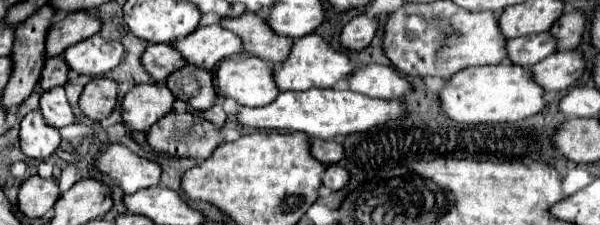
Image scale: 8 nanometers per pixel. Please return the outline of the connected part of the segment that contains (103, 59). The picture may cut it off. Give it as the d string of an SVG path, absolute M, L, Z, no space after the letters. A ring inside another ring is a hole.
M94 34L62 52L64 62L76 74L84 76L104 76L112 70L124 54L122 44L114 40L104 40L100 34Z

